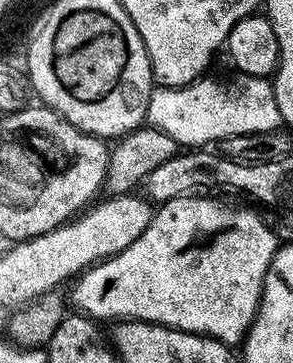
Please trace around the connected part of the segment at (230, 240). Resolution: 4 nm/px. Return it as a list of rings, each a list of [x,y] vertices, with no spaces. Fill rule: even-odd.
[[[180,193],[168,198],[168,203],[152,214],[148,227],[128,248],[88,266],[74,280],[75,288],[71,291],[71,299],[69,295],[69,303],[76,312],[95,321],[115,319],[162,323],[165,327],[209,335],[228,345],[238,344],[244,338],[255,318],[263,278],[277,250],[275,235],[255,211],[246,211],[243,207],[226,207],[221,200],[210,199],[207,195],[187,194],[191,193]],[[199,235],[207,240],[198,243]]]

